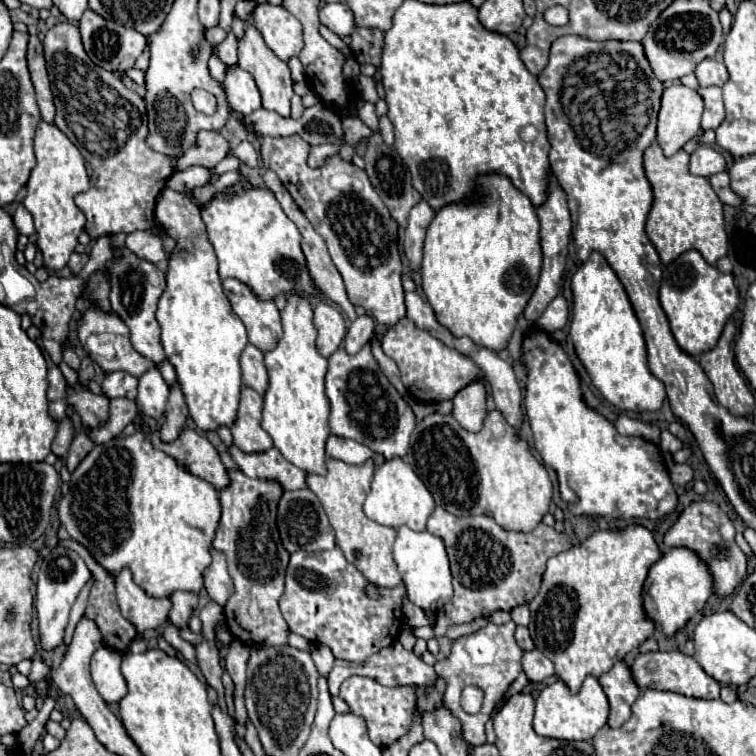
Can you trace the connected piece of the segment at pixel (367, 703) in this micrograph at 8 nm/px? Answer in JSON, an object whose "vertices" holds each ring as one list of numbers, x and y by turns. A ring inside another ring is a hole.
{"vertices":[[351,676,341,684,339,696,347,702,353,714,361,716,367,724,369,738,375,746,387,748,401,736,405,736,411,730,413,724,413,712,415,712,415,686,401,686,401,688,387,688,377,684,371,678,363,676]]}

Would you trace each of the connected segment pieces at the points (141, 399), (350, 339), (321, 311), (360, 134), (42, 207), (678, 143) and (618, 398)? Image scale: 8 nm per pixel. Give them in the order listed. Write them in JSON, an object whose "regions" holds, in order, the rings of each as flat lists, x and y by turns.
{"regions":[[[157,368,147,370,139,378,139,394,137,394,137,408,151,416,151,418,161,418,165,414,167,406,167,396,169,396,169,386,165,384,161,372]],[[369,314,359,316,359,318,351,324,351,328,349,328,347,336,345,336,345,350,347,350,349,354,357,354,357,352,369,342,369,338,373,336,373,330,375,330,373,318,371,318]],[[319,302,315,306,313,324,317,330,317,350,321,356,329,358,343,342,345,320,335,306,331,306,327,302]],[[343,116,343,142,357,148,363,138,371,136,371,130,359,120,359,116]],[[47,122,39,124,35,134,35,154,37,154,37,166,31,170,23,206,31,212,35,220,37,248,43,254,45,266,49,270,61,270,67,266,67,260,73,254,77,238,85,226,85,216,75,206,73,198,79,192,89,190,89,176,81,152,55,124]],[[679,82,663,90,657,122,657,144,665,156,673,156,685,146,685,142,697,136,701,130,701,114,703,98,695,90]],[[593,252,591,258,579,266,571,280,571,290,573,309,568,338,573,342,575,354,585,366,593,386,619,410,659,410,665,400,665,386,649,372,647,348,639,320,623,284,599,252]]]}

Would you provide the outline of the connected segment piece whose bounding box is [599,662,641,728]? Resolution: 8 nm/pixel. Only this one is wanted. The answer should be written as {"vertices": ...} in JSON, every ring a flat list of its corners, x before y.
{"vertices":[[617,662,607,674,599,676,599,684,603,686,605,696,609,698,609,728,623,726,631,716,631,704,641,696,641,690,633,682,631,670,625,662]]}

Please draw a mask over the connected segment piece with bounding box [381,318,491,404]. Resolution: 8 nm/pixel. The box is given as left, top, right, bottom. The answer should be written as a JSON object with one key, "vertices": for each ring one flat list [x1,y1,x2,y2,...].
{"vertices":[[403,318,393,328,389,328,381,340,381,346,383,346,383,352,395,360,401,372,403,384,407,386,411,396,417,400,425,400,433,404,443,400,453,400,455,394,471,382,481,382,487,390,487,396,491,396,487,378,483,376,483,372,479,372,479,366,469,356,455,352,455,348,445,346,441,340,433,338,429,332,415,328,415,324,409,318]]}

